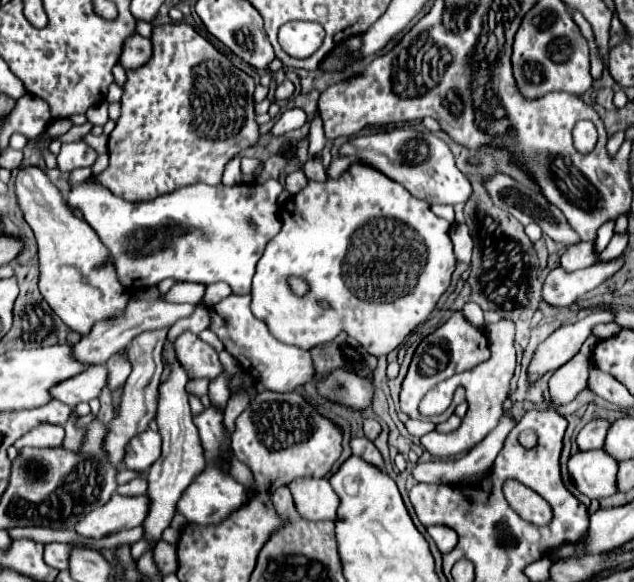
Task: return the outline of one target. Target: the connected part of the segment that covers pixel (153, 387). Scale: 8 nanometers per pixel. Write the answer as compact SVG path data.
M165 328L163 330L153 330L153 332L143 332L129 346L129 360L133 364L133 372L127 378L123 394L121 394L121 410L107 424L109 432L103 440L103 452L107 454L107 462L113 468L117 468L123 462L125 446L129 444L129 440L133 436L145 432L149 428L149 422L157 414L157 386L159 386L159 380L161 380L161 374L163 374L161 348L163 348L163 342L165 342L165 334L167 334Z

